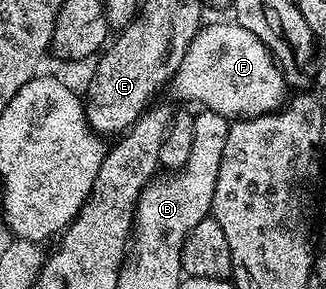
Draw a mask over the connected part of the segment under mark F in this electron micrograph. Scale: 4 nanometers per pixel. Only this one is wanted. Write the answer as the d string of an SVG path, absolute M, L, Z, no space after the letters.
M234 20L215 22L212 26L207 24L197 32L185 52L185 60L181 60L181 68L177 68L174 86L185 101L200 102L200 107L223 114L229 120L270 114L284 105L289 94L287 79L283 77L279 63L275 61L271 51L265 48L265 44L261 44L261 40L257 40L257 36L253 36L253 32L249 32L249 28L241 28Z

